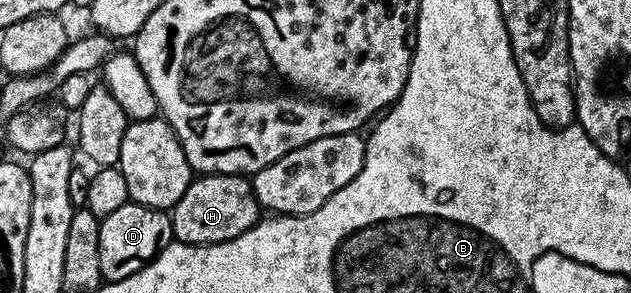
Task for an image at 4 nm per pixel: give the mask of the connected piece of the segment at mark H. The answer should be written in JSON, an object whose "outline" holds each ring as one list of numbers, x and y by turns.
{"outline":[[200,174,186,194,170,209,172,234,177,244,221,244,238,238,261,219,262,209,248,176]]}

